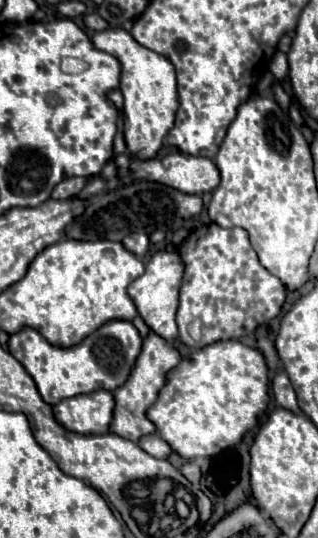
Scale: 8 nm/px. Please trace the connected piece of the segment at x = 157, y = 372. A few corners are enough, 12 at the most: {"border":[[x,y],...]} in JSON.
{"border":[[155,332],[115,390],[111,432],[155,432],[145,412],[181,354]]}

